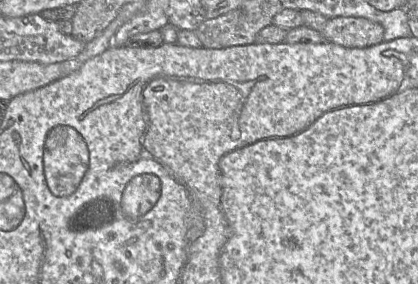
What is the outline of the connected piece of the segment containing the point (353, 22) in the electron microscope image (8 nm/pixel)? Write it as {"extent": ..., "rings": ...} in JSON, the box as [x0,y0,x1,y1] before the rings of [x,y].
{"extent":[321,17,384,48],"rings":[[[363,17],[330,18],[321,32],[325,42],[346,48],[366,48],[384,42],[383,26]]]}

